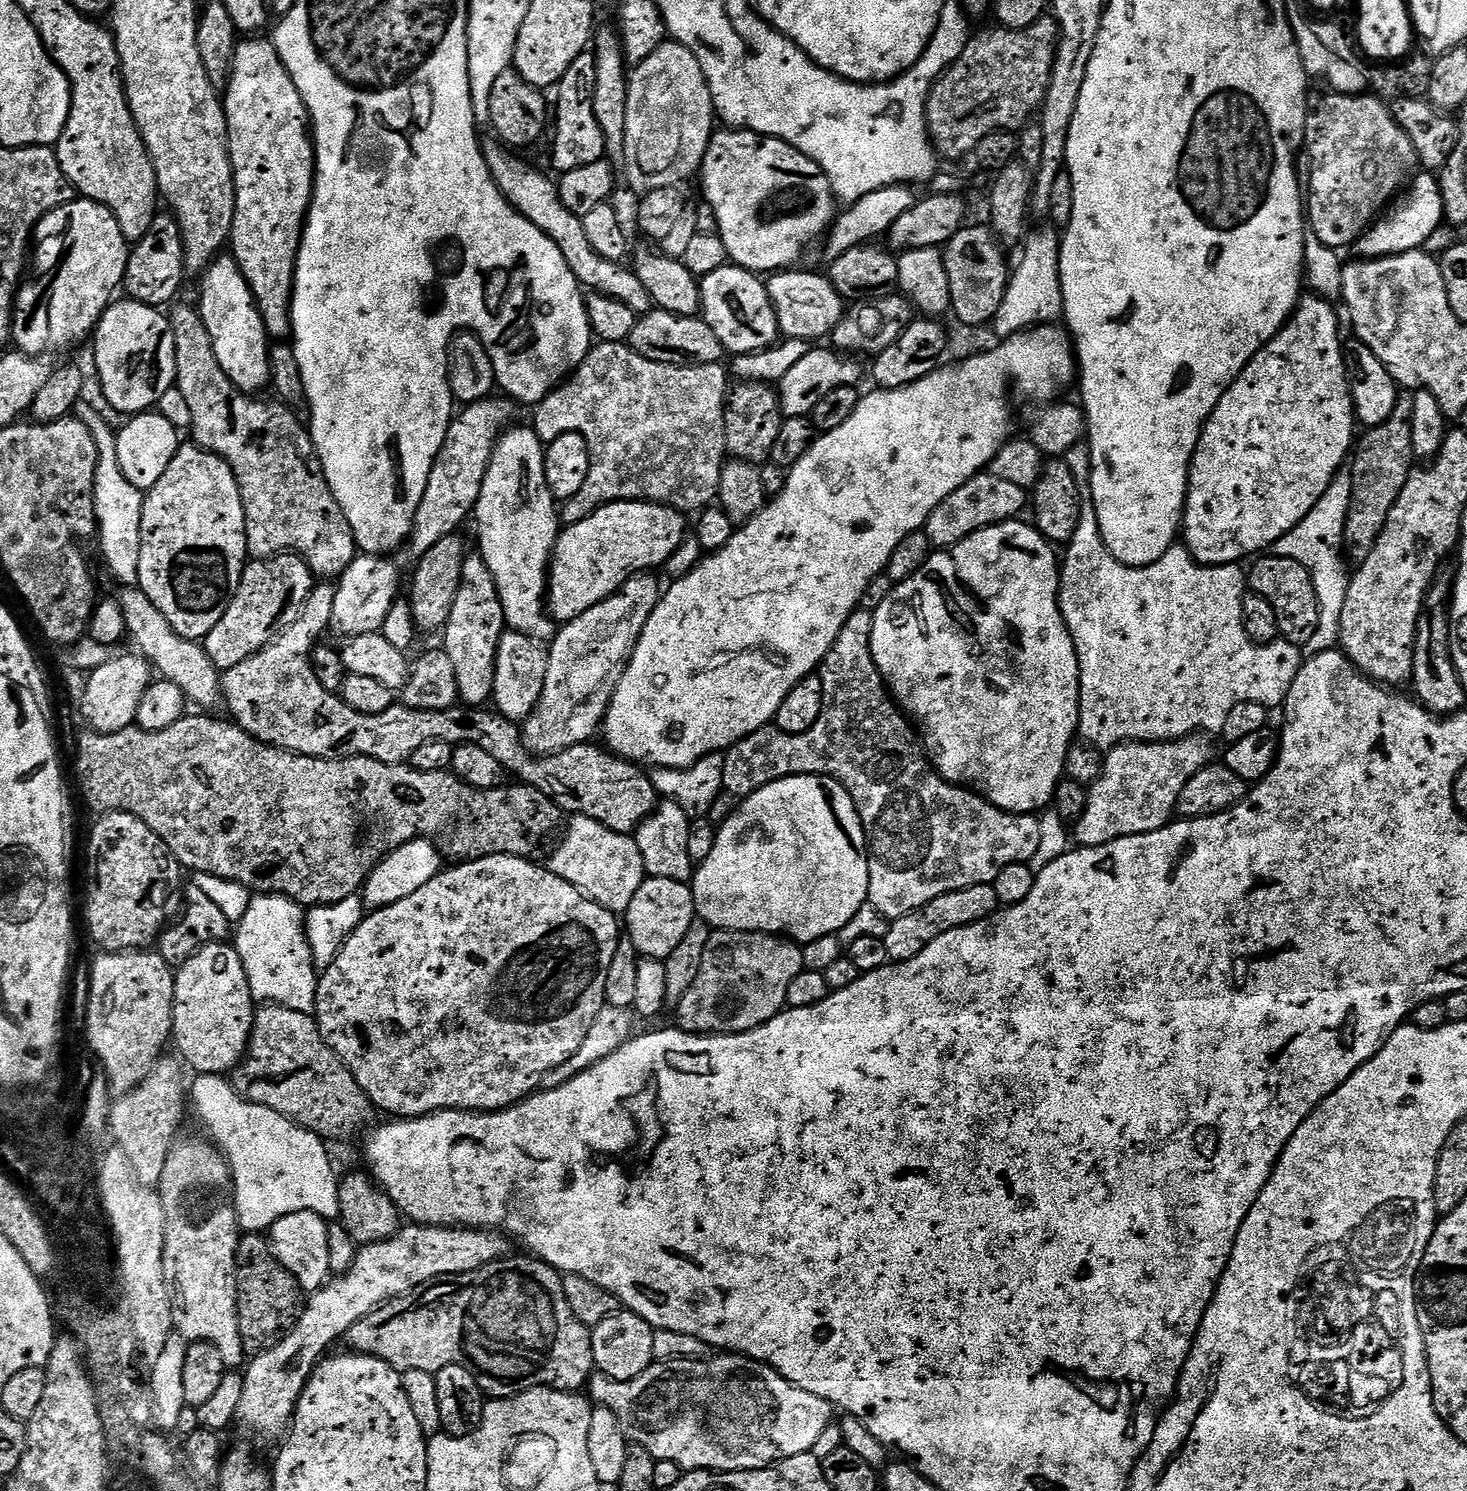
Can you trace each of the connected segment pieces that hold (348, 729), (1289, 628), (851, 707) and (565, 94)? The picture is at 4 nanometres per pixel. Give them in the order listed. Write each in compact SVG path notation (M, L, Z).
M317 583L308 595L300 617L289 628L281 628L279 636L262 651L246 658L246 662L238 662L238 666L223 673L222 700L225 705L228 703L227 715L243 732L264 744L272 744L275 748L285 748L288 752L297 752L303 756L317 756L323 760L345 760L351 756L365 756L387 764L409 763L414 750L434 742L453 746L469 744L486 750L486 754L491 754L494 762L504 767L505 773L512 775L513 772L516 778L529 788L542 790L542 794L546 794L558 805L561 813L585 816L615 832L632 834L647 816L656 811L658 793L650 782L648 772L640 769L643 767L639 763L625 760L623 756L613 754L607 747L599 748L596 742L570 746L552 756L538 756L525 748L522 728L517 721L507 720L499 712L484 706L457 706L437 712L393 706L382 714L371 716L358 714L358 710L346 706L346 702L337 693L322 690L322 682L318 682L316 671L312 669L312 652L317 644L321 643L323 636L320 635L331 629L335 593L335 583Z
M1275 554L1261 555L1256 562L1252 572L1250 568L1247 573L1247 587L1255 595L1266 598L1270 606L1274 606L1278 630L1288 644L1303 646L1306 642L1310 642L1310 638L1314 638L1318 630L1318 594L1314 590L1314 582L1306 566L1294 562L1294 558L1282 558Z
M857 610L846 618L846 626L842 626L842 634L830 646L824 663L818 669L818 675L822 678L822 690L824 691L824 705L818 722L808 732L800 736L788 736L781 728L769 726L760 728L754 734L750 734L745 740L733 744L731 748L723 753L724 765L722 766L722 782L724 791L741 798L754 794L762 786L766 786L775 780L781 780L787 776L829 776L834 778L848 791L858 814L862 818L864 833L868 839L868 869L870 870L870 886L868 887L868 904L875 908L885 921L891 922L926 906L926 902L934 902L942 894L950 894L954 890L966 890L970 886L979 884L992 884L1002 870L1011 864L1028 864L1034 858L1040 845L1040 822L1035 815L1017 814L1004 812L995 808L989 800L985 800L979 794L968 794L972 796L948 796L946 781L935 768L932 767L921 741L918 739L918 732L910 723L909 717L898 707L895 699L890 695L883 678L880 676L878 666L872 657L872 612Z
M585 50L566 70L560 83L555 85L556 108L554 104L554 124L556 129L552 132L552 164L557 173L563 174L574 170L578 166L590 166L594 162L605 159L604 135L598 126L598 118L594 118L594 106L590 82L594 78L593 55Z

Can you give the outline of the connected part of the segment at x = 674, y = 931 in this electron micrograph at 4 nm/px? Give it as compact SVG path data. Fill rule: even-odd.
M648 876L642 886L638 886L638 894L634 894L634 902L630 902L626 919L626 936L634 942L637 953L650 960L667 961L668 955L682 938L686 938L686 930L690 930L697 919L692 889L683 880Z

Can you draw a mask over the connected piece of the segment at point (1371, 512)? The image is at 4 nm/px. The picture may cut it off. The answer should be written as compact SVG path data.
M1397 399L1390 418L1386 418L1386 422L1382 422L1377 428L1367 429L1363 434L1364 437L1361 435L1355 441L1354 451L1350 456L1352 497L1344 527L1344 551L1347 559L1353 560L1352 562L1364 560L1370 550L1374 550L1374 542L1384 529L1384 517L1394 506L1402 486L1406 484L1406 478L1412 473L1414 453L1411 399Z

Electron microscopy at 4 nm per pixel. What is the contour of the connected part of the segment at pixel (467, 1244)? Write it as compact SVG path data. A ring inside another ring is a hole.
M412 1222L401 1227L400 1231L394 1233L388 1240L363 1245L357 1251L354 1262L348 1267L347 1272L339 1273L335 1278L329 1279L323 1288L319 1288L307 1297L298 1322L285 1334L284 1340L278 1342L278 1346L266 1350L261 1356L252 1356L247 1361L242 1372L244 1378L242 1402L238 1402L236 1411L238 1424L249 1428L254 1435L261 1436L264 1440L272 1440L280 1435L283 1437L286 1429L291 1425L296 1404L300 1401L300 1395L304 1393L304 1387L308 1385L308 1377L312 1375L312 1369L320 1363L322 1357L329 1351L327 1348L339 1336L340 1339L347 1337L352 1326L362 1318L366 1318L366 1314L382 1307L389 1300L408 1295L419 1284L428 1284L431 1280L439 1280L441 1276L457 1276L463 1272L478 1270L482 1266L493 1264L495 1260L505 1259L509 1255L508 1244L510 1245L509 1237L496 1230L429 1226Z

